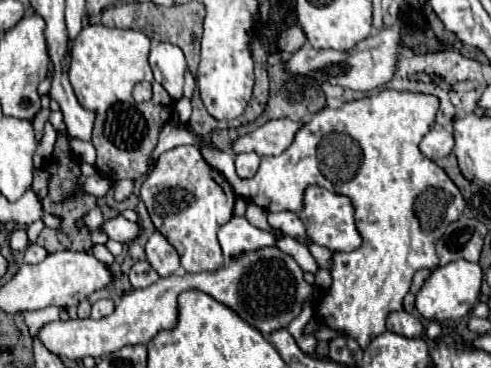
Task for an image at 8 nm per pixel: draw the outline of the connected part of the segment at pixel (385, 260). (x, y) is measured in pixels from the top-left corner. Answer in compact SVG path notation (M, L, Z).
M383 90L375 96L347 102L339 110L325 108L301 126L301 130L295 134L293 144L283 154L261 158L257 174L249 180L237 178L233 154L213 152L207 146L201 148L203 158L231 182L237 194L245 196L249 202L261 206L267 212L299 212L303 206L303 190L309 184L323 186L337 194L347 194L353 200L355 224L363 236L363 244L349 254L333 254L333 284L319 300L317 314L329 328L345 330L345 334L355 338L361 348L365 348L375 336L385 332L385 320L391 312L403 310L403 298L411 288L413 274L421 268L437 268L439 260L435 254L435 242L451 222L457 222L461 218L465 208L463 194L447 176L447 172L429 158L425 160L423 152L419 150L419 142L431 130L437 110L439 98L435 98L433 94L411 94L397 90Z

